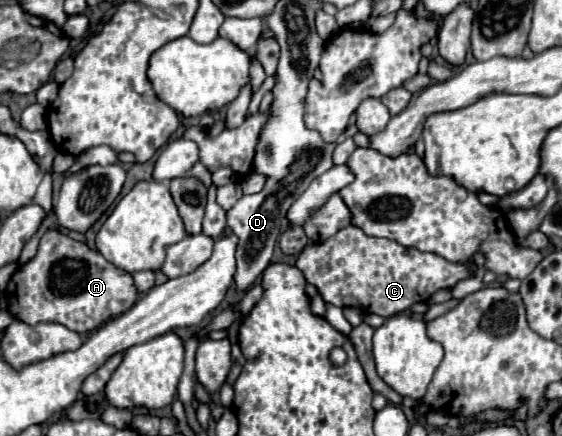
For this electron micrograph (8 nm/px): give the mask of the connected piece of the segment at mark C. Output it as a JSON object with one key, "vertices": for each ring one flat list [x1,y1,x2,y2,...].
{"vertices":[[356,226,342,228,322,244,306,246,296,266,328,304,338,308,354,306,364,314,378,314,382,318,406,312,414,304,426,302,436,290,452,288,458,280,474,276,464,264,452,264,442,256,400,246,388,238,368,236]]}

